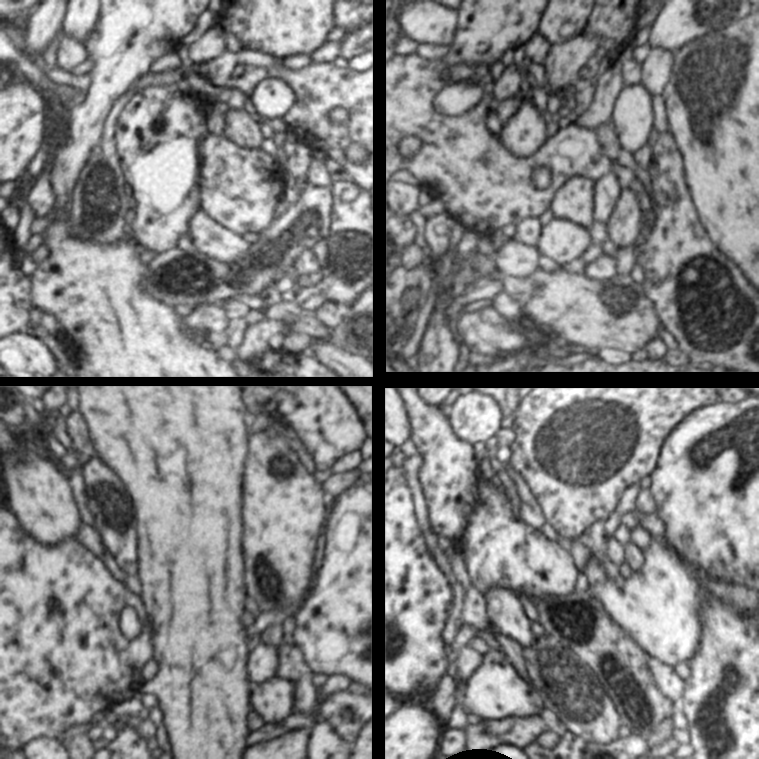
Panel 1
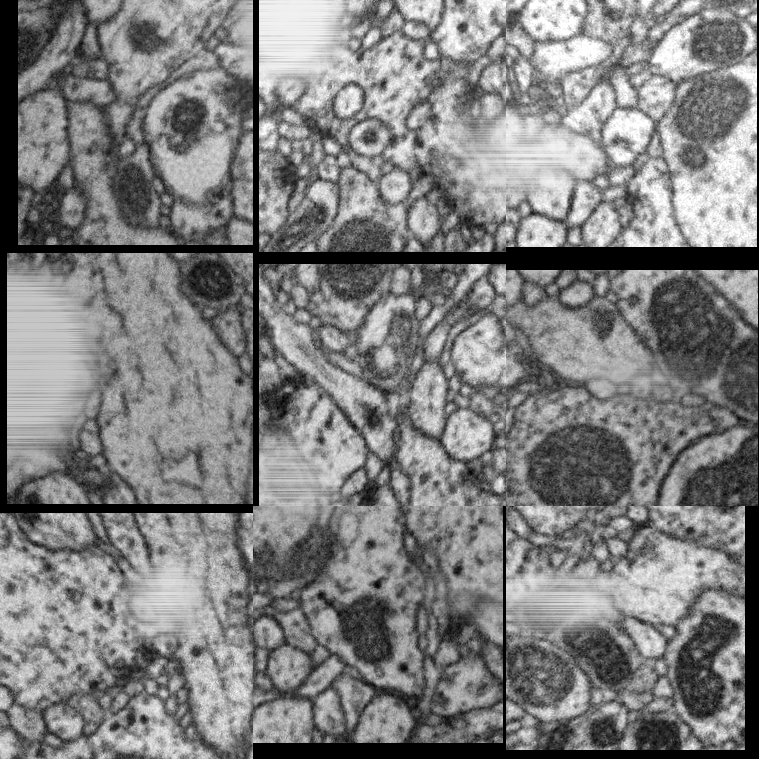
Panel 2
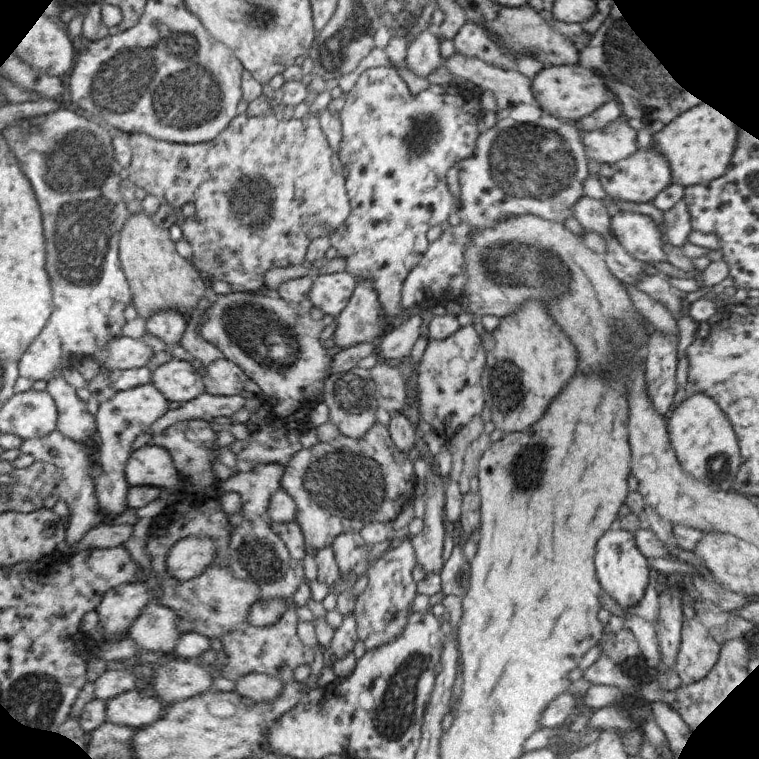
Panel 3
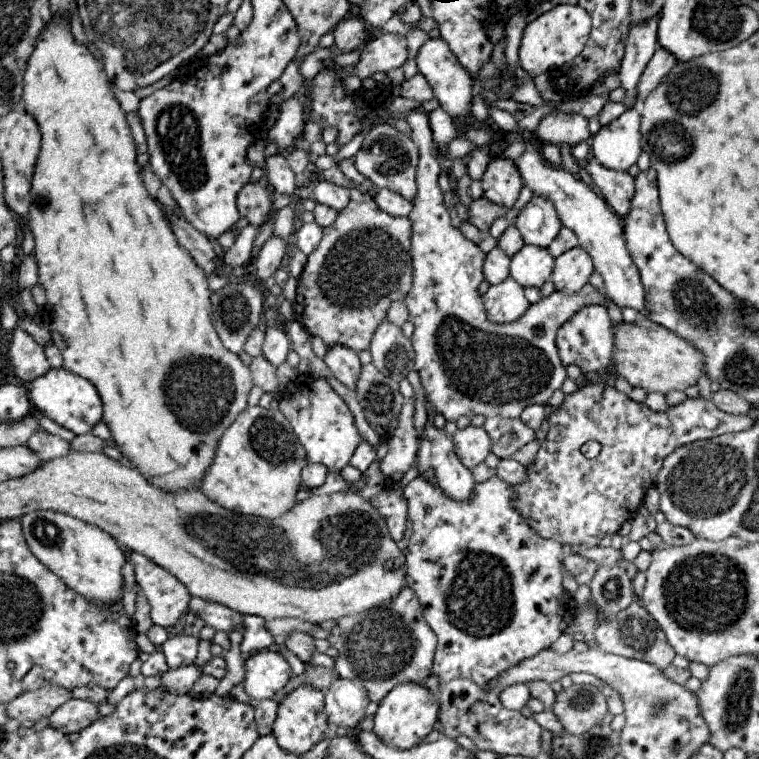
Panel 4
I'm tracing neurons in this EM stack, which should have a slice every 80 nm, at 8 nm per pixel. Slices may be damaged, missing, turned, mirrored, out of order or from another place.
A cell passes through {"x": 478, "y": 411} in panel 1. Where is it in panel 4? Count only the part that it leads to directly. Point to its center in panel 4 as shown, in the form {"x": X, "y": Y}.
{"x": 472, "y": 445}

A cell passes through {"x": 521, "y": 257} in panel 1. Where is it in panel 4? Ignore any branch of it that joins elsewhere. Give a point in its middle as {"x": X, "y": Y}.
{"x": 504, "y": 302}

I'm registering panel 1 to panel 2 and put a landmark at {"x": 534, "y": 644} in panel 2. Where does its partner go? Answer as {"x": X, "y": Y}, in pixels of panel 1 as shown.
{"x": 569, "y": 657}

